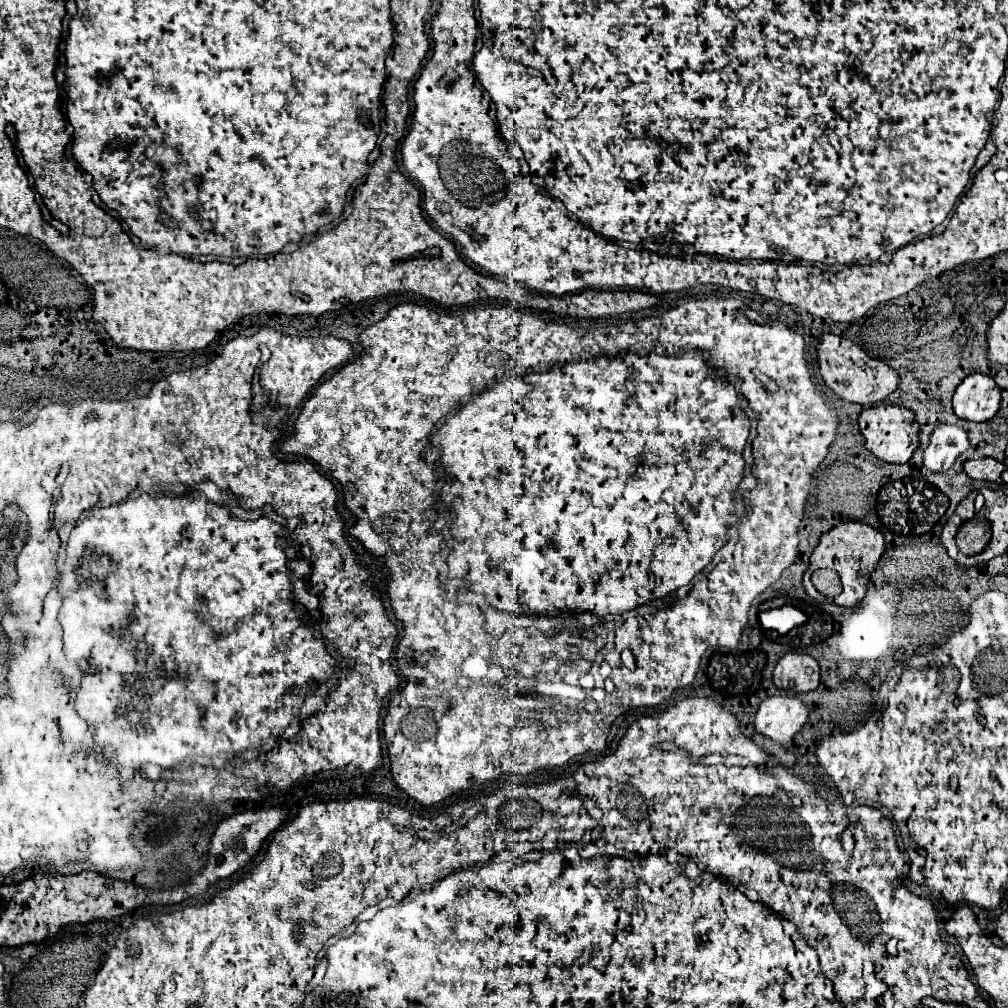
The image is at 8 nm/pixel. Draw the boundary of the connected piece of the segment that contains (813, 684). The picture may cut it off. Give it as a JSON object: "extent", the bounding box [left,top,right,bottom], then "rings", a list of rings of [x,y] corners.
{"extent":[774,654,820,694],"rings":[[[784,654],[774,668],[774,684],[782,690],[796,690],[796,694],[812,692],[820,684],[820,666],[818,666],[816,658],[812,658],[808,654]]]}

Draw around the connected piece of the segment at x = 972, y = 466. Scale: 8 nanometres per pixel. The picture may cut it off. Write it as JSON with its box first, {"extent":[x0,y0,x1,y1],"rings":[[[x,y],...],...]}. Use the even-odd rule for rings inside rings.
{"extent":[964,458,1006,484],"rings":[[[980,458],[980,460],[968,460],[964,464],[964,470],[966,470],[966,474],[970,478],[1000,484],[1002,472],[1006,470],[1006,466],[1002,462],[998,462],[998,460],[994,460],[994,458]]]}

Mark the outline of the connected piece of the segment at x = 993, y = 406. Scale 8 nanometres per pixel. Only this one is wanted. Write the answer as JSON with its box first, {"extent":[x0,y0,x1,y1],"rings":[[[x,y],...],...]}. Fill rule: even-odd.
{"extent":[954,374,1000,422],"rings":[[[970,374],[954,392],[954,412],[970,422],[988,422],[1000,408],[1000,388],[988,374]]]}

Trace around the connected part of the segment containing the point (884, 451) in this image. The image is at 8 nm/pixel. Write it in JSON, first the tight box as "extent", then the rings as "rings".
{"extent":[860,406,920,464],"rings":[[[870,406],[860,414],[860,430],[866,438],[866,448],[878,456],[884,462],[892,462],[892,464],[906,464],[912,454],[916,452],[916,448],[920,446],[920,438],[918,438],[918,424],[914,420],[914,412],[910,412],[908,408],[902,406]]]}

